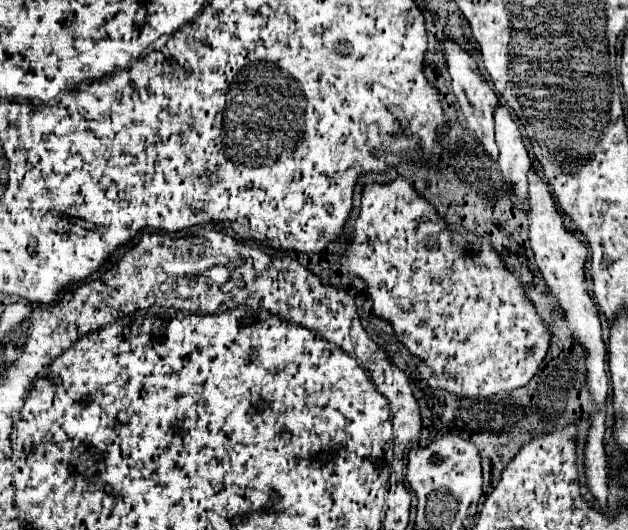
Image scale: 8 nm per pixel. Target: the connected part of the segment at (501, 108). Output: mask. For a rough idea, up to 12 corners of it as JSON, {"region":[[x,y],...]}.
{"region":[[504,104],[494,110],[500,170],[528,198],[528,150]]}

